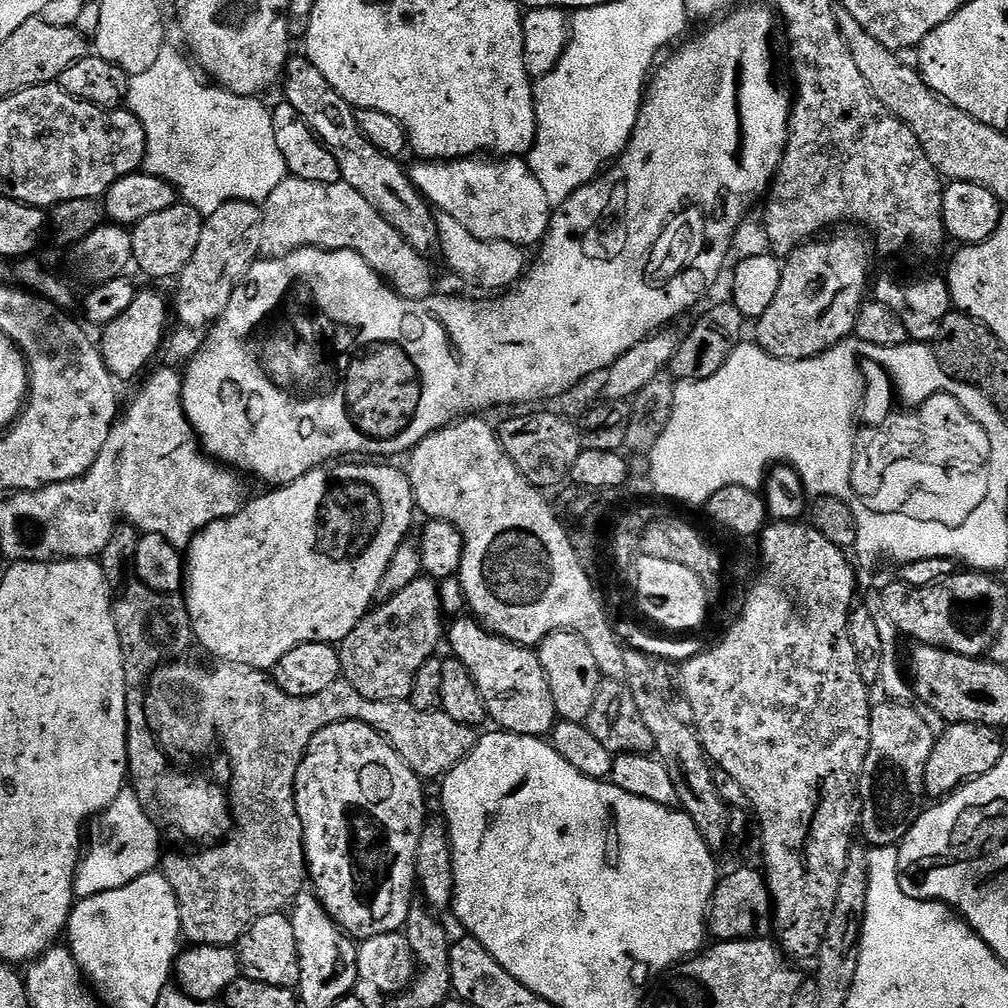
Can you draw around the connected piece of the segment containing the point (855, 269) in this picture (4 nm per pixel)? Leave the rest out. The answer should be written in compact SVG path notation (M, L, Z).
M844 232L829 240L813 238L807 244L799 244L786 257L778 294L774 294L766 314L754 324L754 340L763 352L783 360L805 360L820 356L855 333L858 310L870 292L868 271L874 253L869 237L864 236Z

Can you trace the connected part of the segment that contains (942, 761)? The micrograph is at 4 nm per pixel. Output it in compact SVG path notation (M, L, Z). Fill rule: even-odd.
M948 724L936 738L936 745L930 750L930 762L926 762L924 775L924 796L943 798L952 795L962 784L978 779L982 774L994 770L1006 750L1006 744L999 731L981 724Z

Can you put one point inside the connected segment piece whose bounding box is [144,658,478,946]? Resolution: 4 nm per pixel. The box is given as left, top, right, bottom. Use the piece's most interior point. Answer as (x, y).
(259, 869)

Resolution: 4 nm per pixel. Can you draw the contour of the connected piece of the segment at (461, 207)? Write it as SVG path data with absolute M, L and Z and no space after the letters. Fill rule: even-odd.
M510 156L507 158L489 159L489 164L483 164L482 161L483 159L480 158L469 158L466 160L425 160L416 162L416 165L410 168L412 184L423 194L424 199L432 205L436 212L445 212L450 214L450 218L458 218L458 222L462 222L462 226L466 226L466 230L470 230L470 234L474 234L474 238L497 240L498 242L514 242L521 246L529 246L528 244L539 245L548 232L548 223L552 221L554 206L546 198L546 194L542 191L542 185L538 183L538 178L534 178L534 170L529 166L527 159Z

